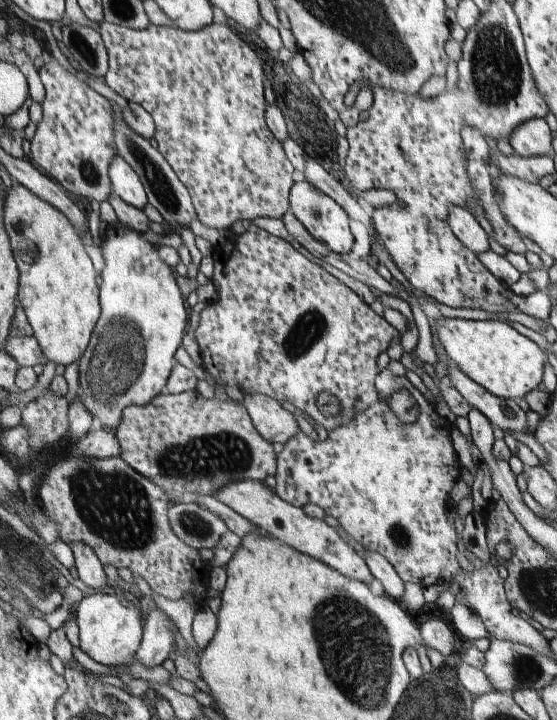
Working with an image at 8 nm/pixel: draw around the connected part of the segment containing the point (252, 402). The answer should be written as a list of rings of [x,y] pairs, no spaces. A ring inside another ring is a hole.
[[[246,393],[242,404],[248,410],[249,416],[252,418],[253,424],[257,428],[257,432],[260,433],[270,445],[273,445],[274,442],[284,445],[300,430],[293,414],[285,410],[279,402],[272,397],[265,396],[261,393]]]

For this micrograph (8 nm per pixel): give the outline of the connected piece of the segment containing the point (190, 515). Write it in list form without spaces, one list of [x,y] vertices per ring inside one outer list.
[[[194,503],[172,506],[169,521],[176,537],[198,551],[214,549],[219,539],[229,532],[222,518]]]

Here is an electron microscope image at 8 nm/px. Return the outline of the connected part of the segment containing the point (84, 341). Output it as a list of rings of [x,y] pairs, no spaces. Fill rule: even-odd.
[[[14,182],[10,188],[5,210],[6,230],[10,234],[13,256],[21,268],[19,297],[28,323],[33,329],[33,337],[38,342],[49,364],[55,363],[68,367],[84,355],[86,348],[89,347],[89,341],[96,331],[98,320],[101,319],[98,282],[96,282],[96,272],[94,272],[92,260],[86,254],[80,236],[76,234],[76,230],[72,228],[72,224],[65,214],[53,208],[48,202],[41,200],[39,196],[35,196],[18,182]]]

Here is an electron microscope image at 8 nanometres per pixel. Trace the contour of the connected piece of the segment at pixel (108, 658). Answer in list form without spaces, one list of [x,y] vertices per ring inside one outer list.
[[[97,593],[92,596],[86,596],[75,608],[73,619],[80,629],[80,649],[85,652],[92,661],[105,665],[106,667],[118,667],[120,665],[128,666],[128,660],[135,661],[138,648],[141,645],[141,639],[144,635],[144,617],[138,612],[132,603],[130,607],[122,606],[120,600],[116,598],[118,594]]]

